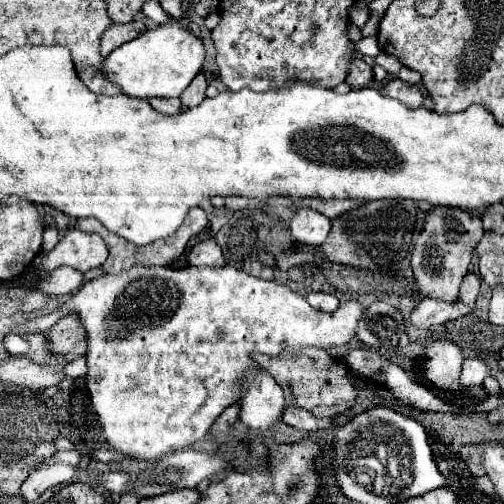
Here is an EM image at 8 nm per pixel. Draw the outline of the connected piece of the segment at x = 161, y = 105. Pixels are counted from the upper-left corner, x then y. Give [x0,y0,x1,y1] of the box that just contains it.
[149,99,181,113]

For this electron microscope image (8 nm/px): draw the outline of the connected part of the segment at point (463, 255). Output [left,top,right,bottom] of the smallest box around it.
[411,207,483,303]

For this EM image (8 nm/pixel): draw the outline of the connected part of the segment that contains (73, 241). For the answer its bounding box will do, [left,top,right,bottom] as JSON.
[33,229,107,273]

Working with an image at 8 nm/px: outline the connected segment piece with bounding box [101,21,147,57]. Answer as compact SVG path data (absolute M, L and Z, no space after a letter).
M131 21L131 23L125 23L125 25L111 25L103 35L101 35L101 55L107 57L113 49L117 49L119 45L139 37L141 33L145 33L147 27L139 21Z

